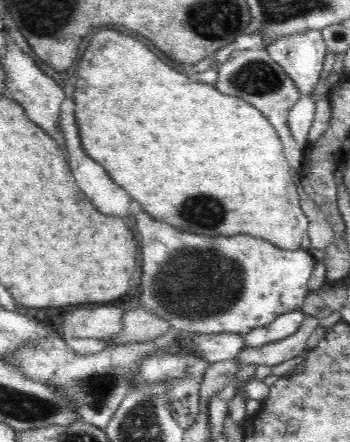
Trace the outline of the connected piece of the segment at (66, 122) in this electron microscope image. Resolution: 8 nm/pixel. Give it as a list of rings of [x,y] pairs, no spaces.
[[[65,105],[60,111],[60,126],[62,126],[62,131],[64,131],[64,139],[66,139],[68,153],[70,153],[70,169],[72,169],[72,173],[74,173],[74,177],[76,177],[78,187],[84,191],[84,195],[88,195],[88,199],[92,201],[94,207],[98,207],[100,213],[104,213],[104,215],[116,215],[116,217],[122,217],[122,219],[126,221],[128,215],[130,215],[130,195],[128,195],[122,187],[118,187],[118,185],[106,175],[106,171],[104,171],[102,165],[98,165],[96,161],[92,161],[92,159],[84,153],[84,149],[82,149],[82,145],[80,145],[80,137],[78,137],[76,119],[74,119],[74,115],[66,115],[66,113],[68,113],[68,109]]]

